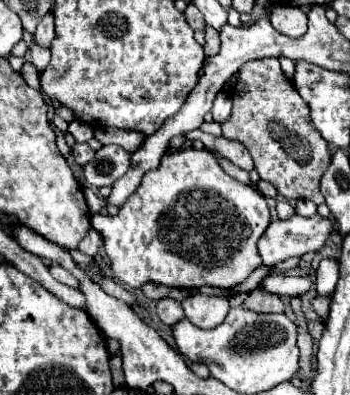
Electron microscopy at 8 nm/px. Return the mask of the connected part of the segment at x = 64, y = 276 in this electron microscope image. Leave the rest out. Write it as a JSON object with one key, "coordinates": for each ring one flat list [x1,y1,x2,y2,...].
{"coordinates":[[52,265,52,267,50,267,50,271,52,271,52,275,54,275,60,283,64,283,64,285,68,285,68,287,74,287,74,289,78,289,78,287,80,287,80,281,78,281,70,271,62,269,60,265]]}

